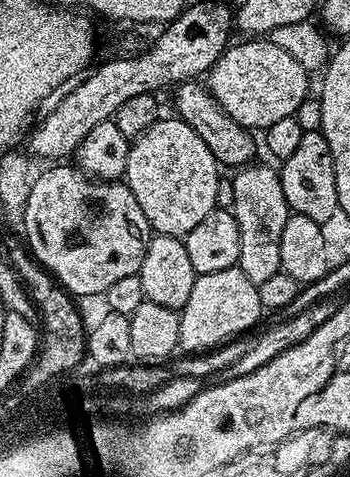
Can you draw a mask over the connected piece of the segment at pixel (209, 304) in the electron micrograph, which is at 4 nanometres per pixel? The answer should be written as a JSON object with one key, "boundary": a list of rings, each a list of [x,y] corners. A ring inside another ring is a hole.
{"boundary":[[[237,266],[224,268],[224,272],[208,272],[199,274],[192,284],[192,292],[188,296],[188,304],[184,304],[179,313],[180,340],[179,347],[191,355],[199,355],[253,331],[258,317],[264,311],[260,304],[258,285]]]}

